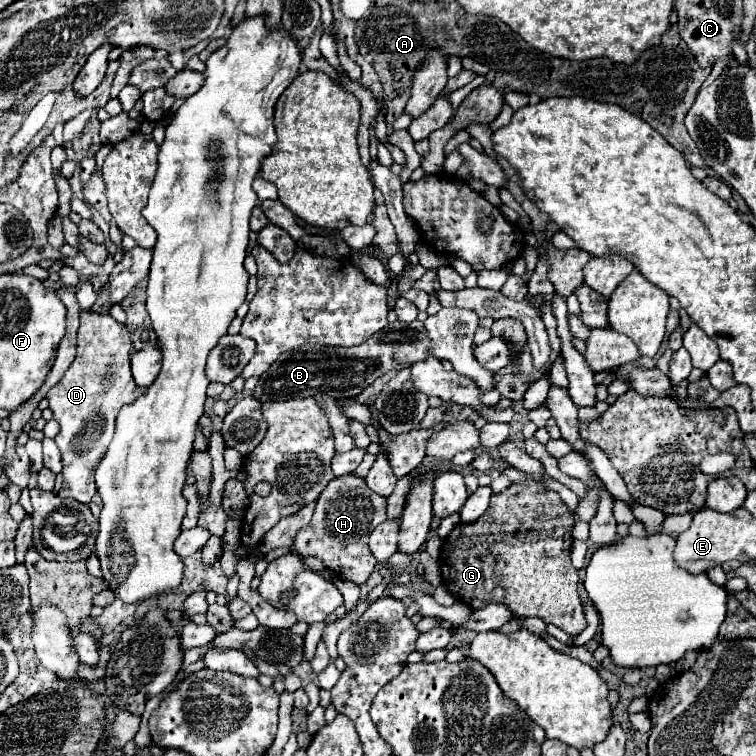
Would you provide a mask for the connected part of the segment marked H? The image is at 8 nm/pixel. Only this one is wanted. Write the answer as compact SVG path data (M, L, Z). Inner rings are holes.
M357 473L335 477L329 487L317 499L317 507L313 513L311 523L297 533L295 537L295 551L301 557L319 557L327 565L327 569L335 571L347 581L357 585L365 583L373 573L377 559L367 547L371 531L387 519L385 513L385 497L371 491L363 477Z

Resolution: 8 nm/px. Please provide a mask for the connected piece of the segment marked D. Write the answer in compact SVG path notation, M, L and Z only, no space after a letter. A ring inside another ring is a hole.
M83 311L81 313L81 327L77 333L77 357L71 363L71 367L67 369L67 373L63 375L63 379L47 393L49 399L49 409L53 411L55 421L61 425L59 435L55 437L55 443L63 455L63 487L59 491L59 497L69 497L81 503L89 503L93 499L93 495L97 495L97 485L95 485L95 469L97 463L101 463L111 439L113 439L113 431L115 431L115 419L117 413L123 405L133 403L133 399L137 399L143 391L137 389L137 385L133 383L131 373L131 353L133 353L133 343L129 337L129 331L125 325L117 323L113 317L97 317L91 311Z

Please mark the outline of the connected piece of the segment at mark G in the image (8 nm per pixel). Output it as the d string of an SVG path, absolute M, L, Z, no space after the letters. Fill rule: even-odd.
M523 481L501 493L493 493L489 509L475 523L457 523L443 541L439 555L441 583L459 603L473 609L489 603L503 603L517 617L539 617L569 635L579 635L587 627L587 621L577 593L579 573L569 559L573 523L575 517L569 507L555 491L545 489L541 483Z

